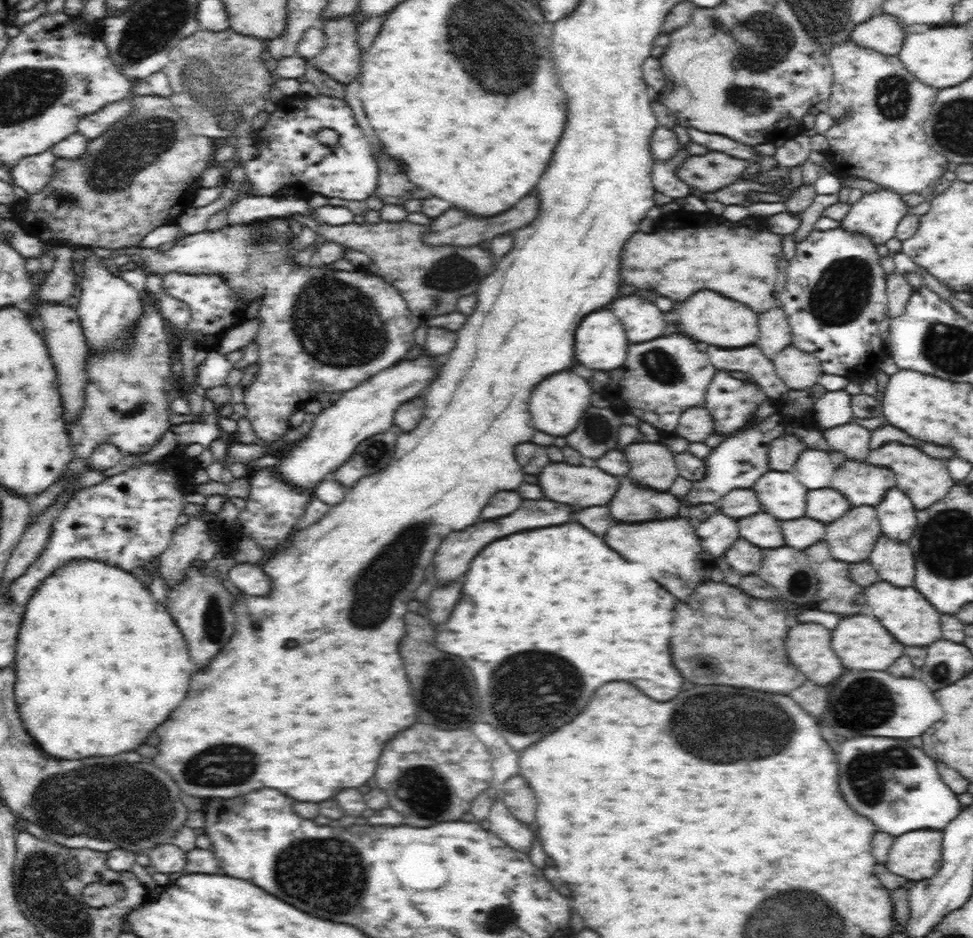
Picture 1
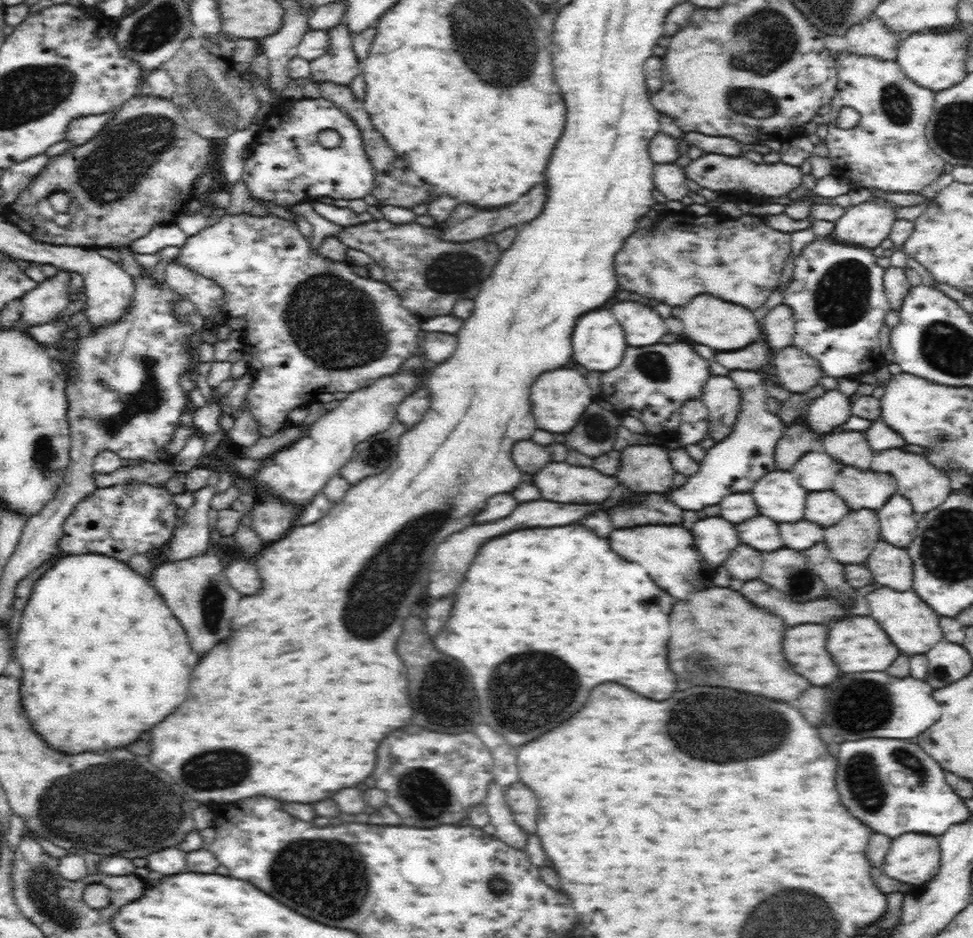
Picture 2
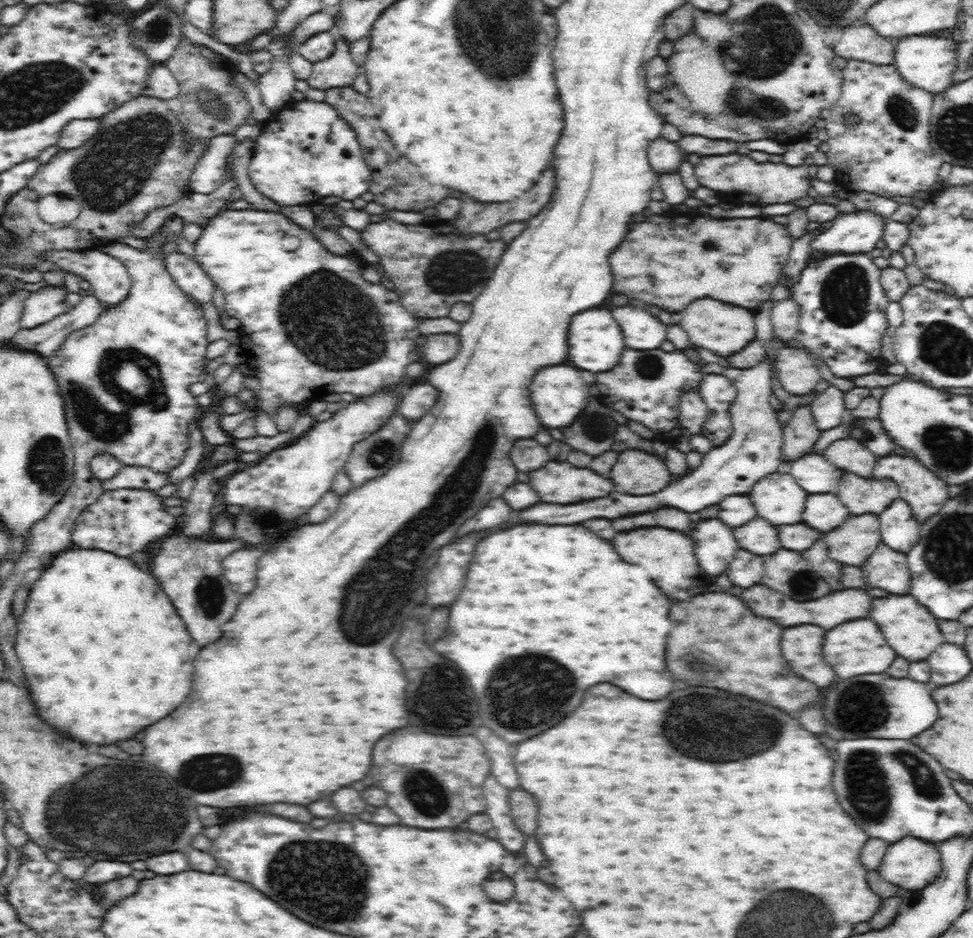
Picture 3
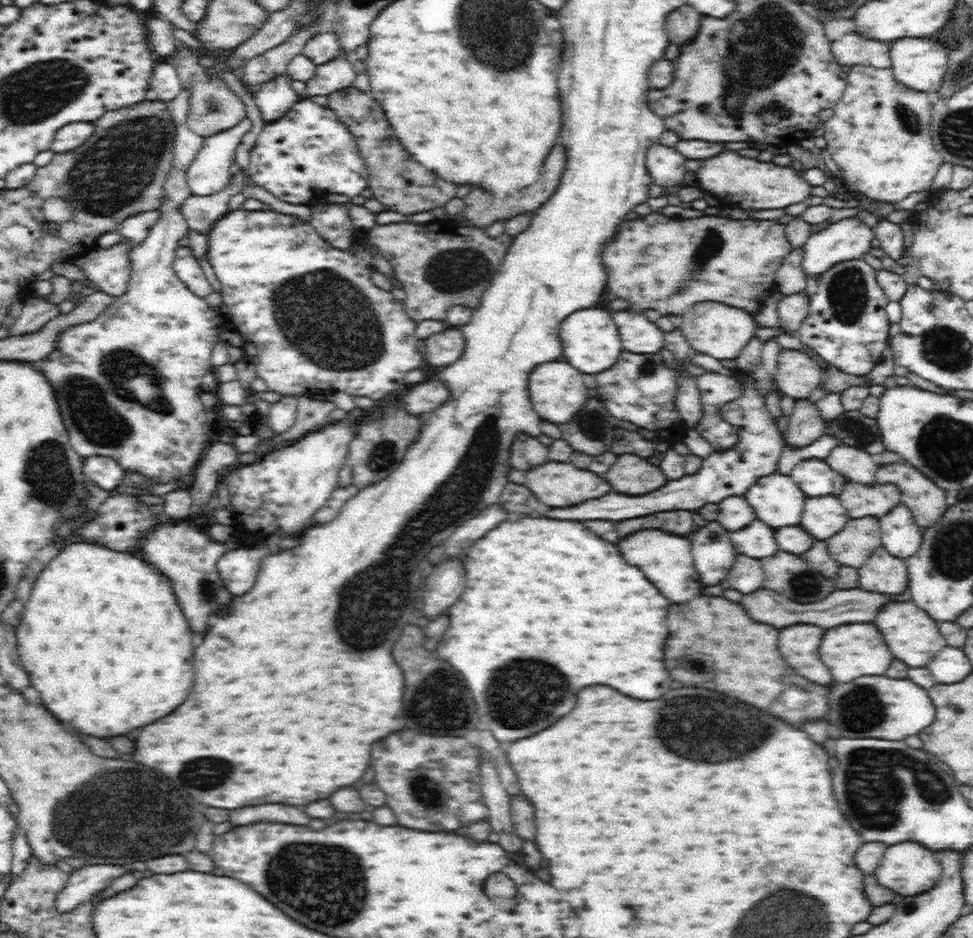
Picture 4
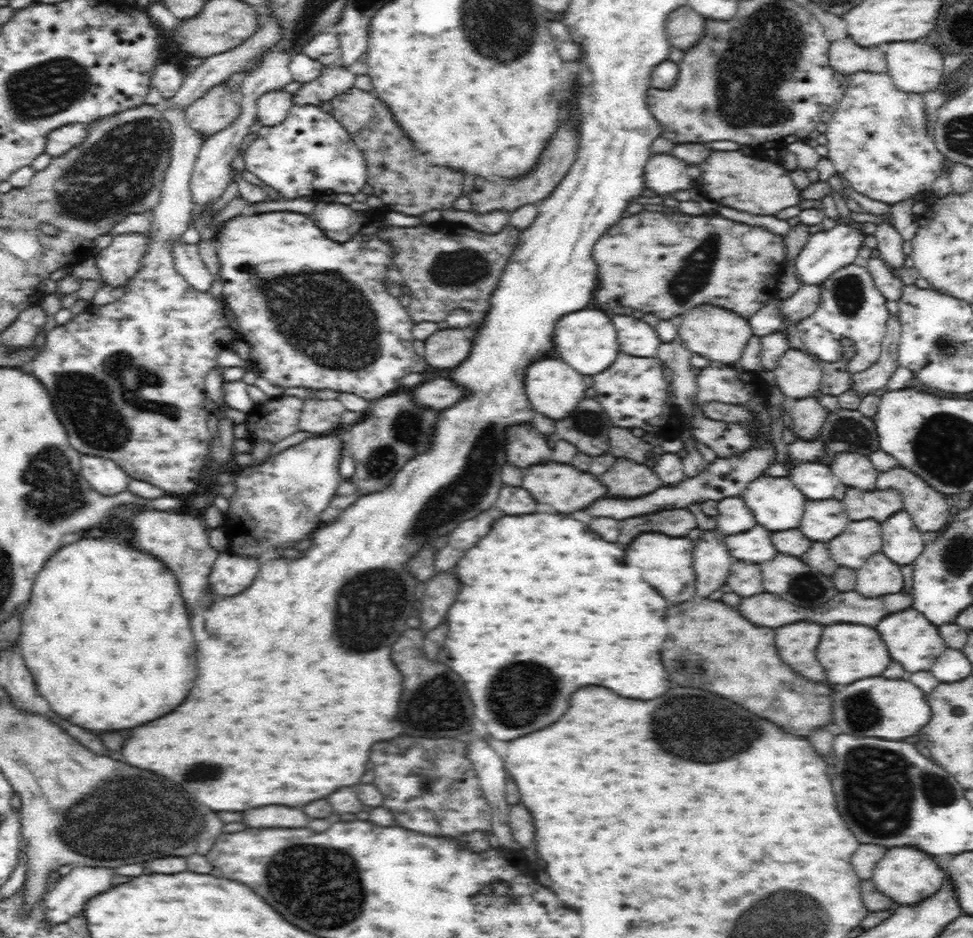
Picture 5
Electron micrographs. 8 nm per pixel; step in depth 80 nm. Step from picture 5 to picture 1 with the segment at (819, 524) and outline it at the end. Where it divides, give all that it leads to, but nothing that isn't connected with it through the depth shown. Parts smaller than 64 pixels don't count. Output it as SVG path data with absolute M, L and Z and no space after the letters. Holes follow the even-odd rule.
M832 488L808 492L808 504L806 504L806 516L808 518L832 522L832 520L840 518L842 514L846 514L848 510L850 510L848 500L844 500L840 496L840 492L832 490Z

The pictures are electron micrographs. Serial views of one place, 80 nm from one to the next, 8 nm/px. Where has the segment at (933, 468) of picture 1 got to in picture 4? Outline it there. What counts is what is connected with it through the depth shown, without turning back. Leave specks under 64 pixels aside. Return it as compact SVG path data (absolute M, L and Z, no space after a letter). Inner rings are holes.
M886 464L876 472L876 482L892 482L900 488L901 502L908 507L920 528L931 527L946 512L946 491L928 480L910 464Z

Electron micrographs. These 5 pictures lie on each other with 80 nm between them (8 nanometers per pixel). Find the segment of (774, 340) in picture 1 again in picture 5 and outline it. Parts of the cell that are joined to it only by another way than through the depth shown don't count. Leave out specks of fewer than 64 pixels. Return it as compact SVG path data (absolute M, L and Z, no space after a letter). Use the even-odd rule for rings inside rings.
M804 285L796 294L781 301L781 313L790 322L798 324L804 317L810 316L818 306L821 297L819 285Z

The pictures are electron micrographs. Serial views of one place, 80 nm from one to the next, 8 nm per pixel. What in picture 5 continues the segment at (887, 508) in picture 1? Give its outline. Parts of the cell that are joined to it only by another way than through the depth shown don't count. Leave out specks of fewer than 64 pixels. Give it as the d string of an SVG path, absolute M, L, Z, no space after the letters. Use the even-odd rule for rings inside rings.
M904 509L881 523L881 537L881 551L897 566L914 564L916 558L923 554L922 531Z

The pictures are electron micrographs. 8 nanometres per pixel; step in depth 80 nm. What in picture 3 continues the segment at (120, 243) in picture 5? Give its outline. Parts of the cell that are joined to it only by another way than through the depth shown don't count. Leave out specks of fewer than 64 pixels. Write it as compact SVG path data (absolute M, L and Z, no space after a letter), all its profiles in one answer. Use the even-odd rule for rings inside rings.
M86 248L84 252L60 250L58 254L50 256L50 262L54 262L62 271L82 277L83 283L91 287L94 298L97 298L103 310L108 310L116 304L120 304L130 294L131 279L126 266L118 257L111 253L100 252L95 248Z

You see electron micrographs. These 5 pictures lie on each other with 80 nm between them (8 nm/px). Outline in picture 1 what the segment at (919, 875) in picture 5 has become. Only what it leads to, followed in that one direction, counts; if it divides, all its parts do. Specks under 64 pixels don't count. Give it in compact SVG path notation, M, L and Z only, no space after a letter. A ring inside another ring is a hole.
M910 831L895 837L886 867L901 878L919 881L940 870L942 831Z

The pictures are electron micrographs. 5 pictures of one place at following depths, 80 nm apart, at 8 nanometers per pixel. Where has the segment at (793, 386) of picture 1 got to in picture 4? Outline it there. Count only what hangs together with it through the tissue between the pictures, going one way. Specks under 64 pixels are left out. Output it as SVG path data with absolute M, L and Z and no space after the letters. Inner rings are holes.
M783 349L777 358L774 380L782 394L794 400L807 399L821 383L822 369L816 361L799 350Z

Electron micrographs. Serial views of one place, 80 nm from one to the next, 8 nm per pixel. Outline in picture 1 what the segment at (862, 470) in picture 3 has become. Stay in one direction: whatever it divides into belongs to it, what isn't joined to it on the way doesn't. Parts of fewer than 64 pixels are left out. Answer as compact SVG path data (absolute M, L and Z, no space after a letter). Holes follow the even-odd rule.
M852 420L826 429L822 433L830 445L830 452L842 452L846 459L866 462L866 456L871 450L869 445L871 431L868 429Z

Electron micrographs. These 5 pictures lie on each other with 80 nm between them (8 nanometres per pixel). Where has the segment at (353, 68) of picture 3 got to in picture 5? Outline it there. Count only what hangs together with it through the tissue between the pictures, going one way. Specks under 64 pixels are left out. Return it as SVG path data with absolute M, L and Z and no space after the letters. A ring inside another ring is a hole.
M341 65L325 67L318 78L301 87L292 96L293 106L319 106L320 102L330 102L336 95L354 86L356 75Z

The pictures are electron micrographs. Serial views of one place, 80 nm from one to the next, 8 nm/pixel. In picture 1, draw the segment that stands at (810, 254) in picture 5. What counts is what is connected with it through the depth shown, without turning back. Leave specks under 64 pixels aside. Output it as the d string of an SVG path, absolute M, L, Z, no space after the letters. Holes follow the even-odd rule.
M878 186L851 206L840 226L845 234L865 236L877 246L896 236L898 222L908 214L909 207L902 195Z

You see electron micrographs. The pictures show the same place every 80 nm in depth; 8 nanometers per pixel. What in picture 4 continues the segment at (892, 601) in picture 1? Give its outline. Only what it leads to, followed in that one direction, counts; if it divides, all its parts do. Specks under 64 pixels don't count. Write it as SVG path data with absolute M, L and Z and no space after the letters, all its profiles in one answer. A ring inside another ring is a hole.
M894 602L880 608L878 618L874 620L878 630L882 632L888 648L900 660L904 660L910 668L922 668L932 662L932 658L946 647L946 640L938 634L938 624L926 612L920 612L912 602Z

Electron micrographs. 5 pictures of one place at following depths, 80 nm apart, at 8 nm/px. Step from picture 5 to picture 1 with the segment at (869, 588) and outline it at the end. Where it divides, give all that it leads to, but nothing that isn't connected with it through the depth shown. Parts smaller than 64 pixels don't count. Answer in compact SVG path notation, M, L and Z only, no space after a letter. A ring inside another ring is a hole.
M881 534L867 560L881 582L892 582L898 588L915 584L915 560L907 542L896 544Z

